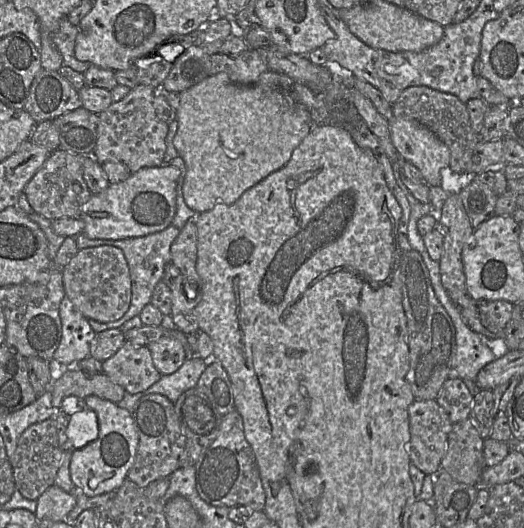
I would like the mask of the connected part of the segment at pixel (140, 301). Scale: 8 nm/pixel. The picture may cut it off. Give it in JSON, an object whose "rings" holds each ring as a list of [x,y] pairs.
{"rings":[[[170,225],[166,229],[142,237],[126,238],[121,240],[89,239],[83,233],[76,237],[79,250],[101,245],[111,245],[121,249],[125,255],[131,278],[132,298],[127,312],[118,320],[108,323],[100,323],[93,319],[88,322],[95,333],[108,329],[120,328],[123,332],[143,326],[139,314],[150,303],[156,284],[163,279],[165,266],[171,262],[171,245],[178,237],[181,229]]]}

